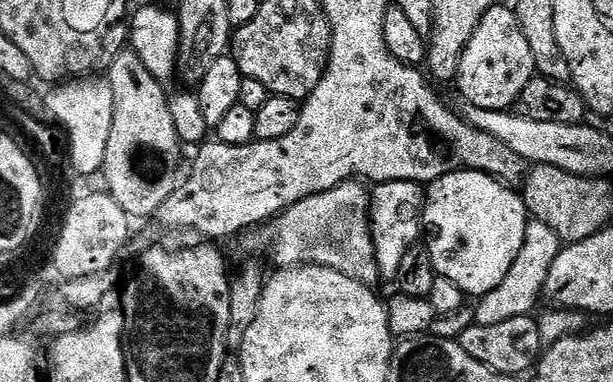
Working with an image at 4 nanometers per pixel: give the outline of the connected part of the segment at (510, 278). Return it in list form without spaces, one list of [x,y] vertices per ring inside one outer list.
[[[530,218],[525,230],[523,249],[519,249],[519,257],[515,257],[515,265],[507,269],[507,277],[503,277],[503,281],[499,281],[499,285],[495,285],[491,293],[476,300],[476,323],[496,325],[511,317],[533,315],[537,311],[535,310],[537,302],[542,302],[547,273],[551,273],[551,265],[555,265],[555,257],[559,257],[562,246],[562,241],[551,224],[543,222],[542,219]]]

